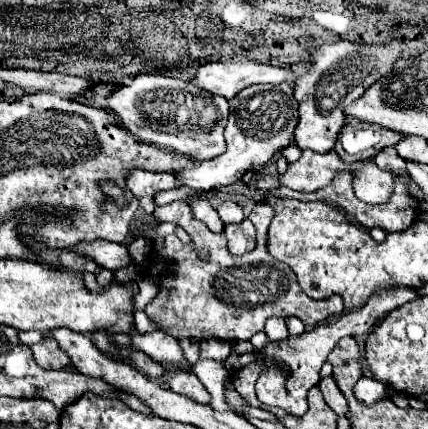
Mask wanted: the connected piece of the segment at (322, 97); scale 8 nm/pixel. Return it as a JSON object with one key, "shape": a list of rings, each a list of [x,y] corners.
{"shape":[[[338,41],[332,45],[320,45],[312,51],[314,63],[308,73],[296,79],[294,97],[300,107],[300,121],[294,131],[296,145],[304,149],[312,149],[316,153],[328,153],[334,149],[336,135],[346,123],[344,107],[358,99],[376,79],[386,75],[392,69],[392,63],[398,57],[398,41],[390,45],[354,45],[350,41]]]}

